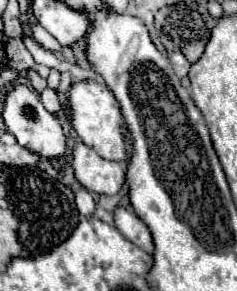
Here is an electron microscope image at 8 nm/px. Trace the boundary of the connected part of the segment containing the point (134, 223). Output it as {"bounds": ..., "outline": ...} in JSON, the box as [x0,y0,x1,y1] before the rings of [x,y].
{"bounds":[113,207,153,253],"outline":[[[117,207],[113,211],[113,219],[115,219],[115,227],[121,231],[125,239],[139,245],[143,251],[153,253],[151,231],[143,225],[143,221],[139,221],[139,217],[133,211],[127,211],[125,207]]]}

